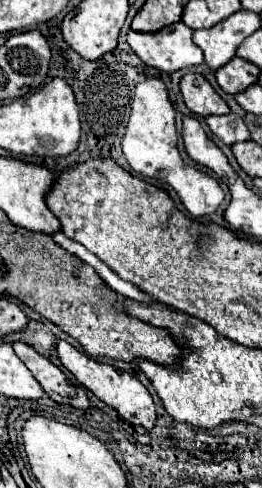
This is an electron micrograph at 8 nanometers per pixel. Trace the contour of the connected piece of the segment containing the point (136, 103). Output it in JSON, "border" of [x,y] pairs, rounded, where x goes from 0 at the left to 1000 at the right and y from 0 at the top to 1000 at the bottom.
{"border":[[[565,162],[519,174],[519,195],[504,207],[504,227],[496,244],[481,256],[481,273],[466,281],[466,309],[481,318],[481,330],[496,342],[534,355],[534,359],[611,359],[626,355],[626,371],[664,383],[679,395],[695,420],[710,432],[740,445],[802,441],[824,432],[824,424],[855,408],[855,391],[832,379],[832,371],[802,359],[786,359],[763,346],[733,346],[725,338],[702,334],[702,326],[679,314],[679,277],[664,264],[664,223],[641,203],[634,174],[611,162]]]}

